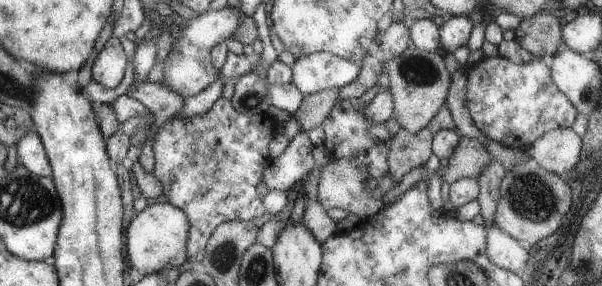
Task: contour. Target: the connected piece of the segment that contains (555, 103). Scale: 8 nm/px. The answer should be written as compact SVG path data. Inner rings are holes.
M500 56L483 57L465 70L465 106L478 131L502 146L525 150L541 135L557 127L570 127L576 118L575 106L551 80L551 72L539 59L513 64Z

